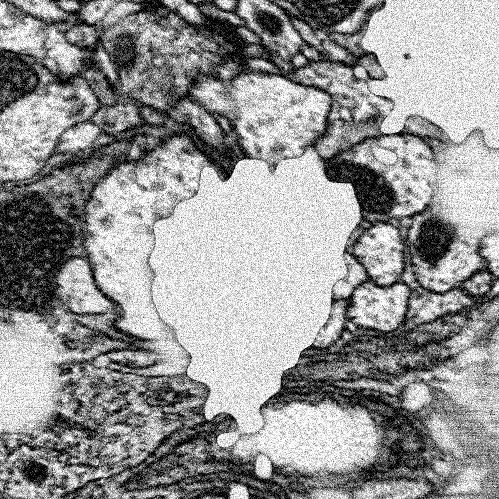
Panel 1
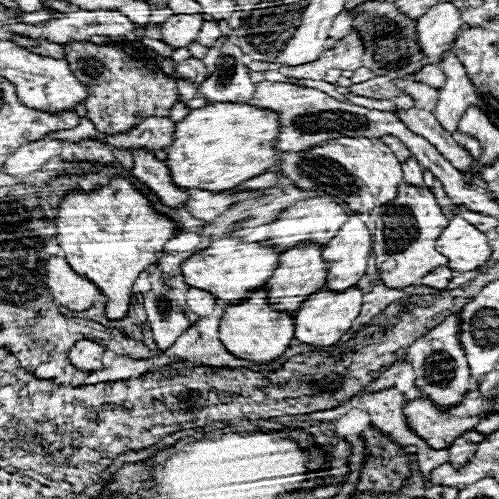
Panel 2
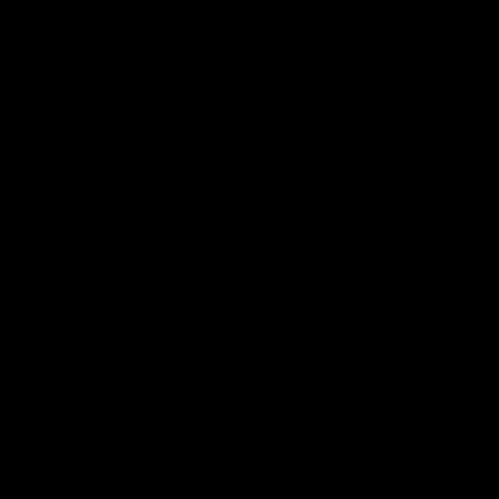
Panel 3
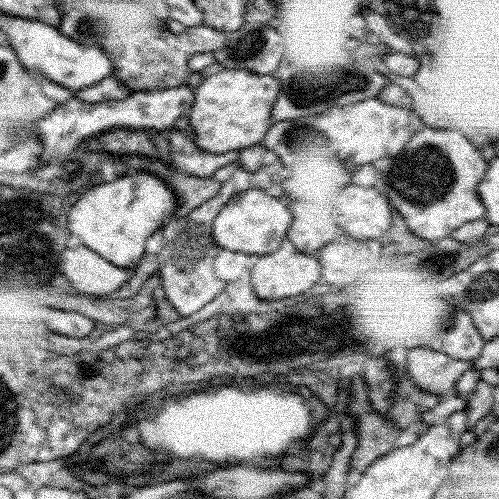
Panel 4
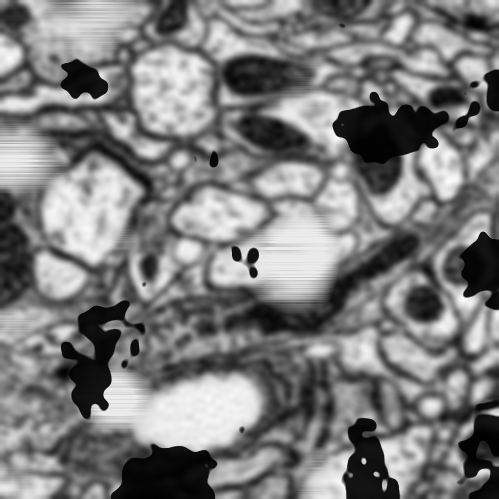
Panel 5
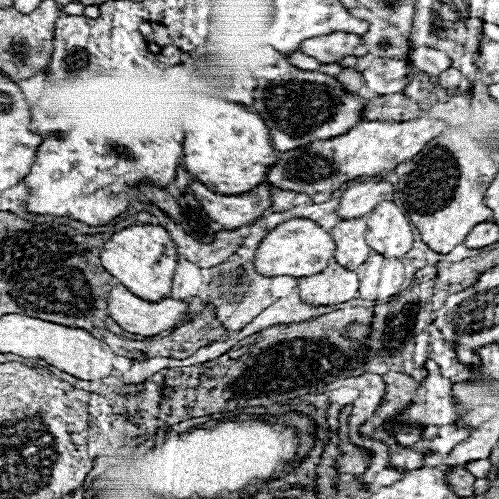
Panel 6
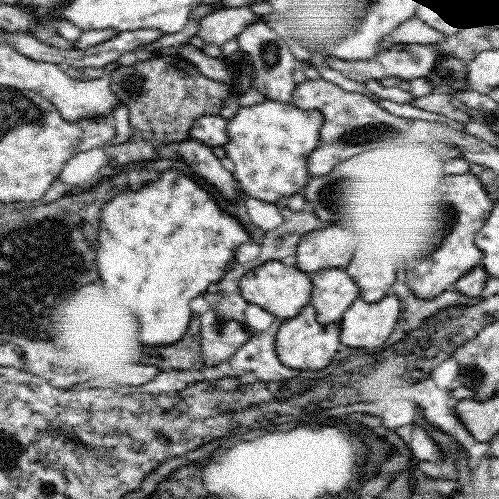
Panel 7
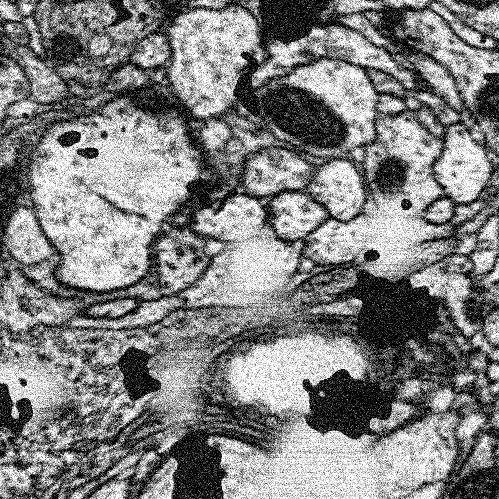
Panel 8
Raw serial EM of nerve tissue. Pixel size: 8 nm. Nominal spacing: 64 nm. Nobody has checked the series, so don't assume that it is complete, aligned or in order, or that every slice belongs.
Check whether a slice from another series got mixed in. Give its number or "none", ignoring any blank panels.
none

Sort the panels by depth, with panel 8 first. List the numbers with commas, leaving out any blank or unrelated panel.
8, 1, 7, 2, 5, 4, 6

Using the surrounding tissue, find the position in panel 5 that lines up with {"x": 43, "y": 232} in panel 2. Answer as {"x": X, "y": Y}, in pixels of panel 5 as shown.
{"x": 23, "y": 220}

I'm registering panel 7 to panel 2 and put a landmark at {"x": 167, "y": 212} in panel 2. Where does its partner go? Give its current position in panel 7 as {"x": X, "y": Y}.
{"x": 227, "y": 217}

